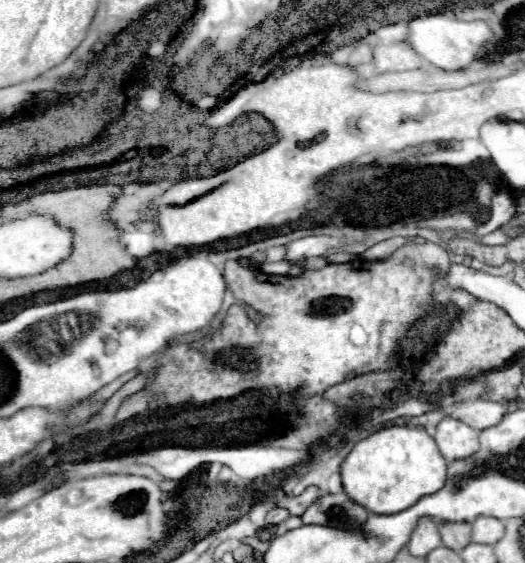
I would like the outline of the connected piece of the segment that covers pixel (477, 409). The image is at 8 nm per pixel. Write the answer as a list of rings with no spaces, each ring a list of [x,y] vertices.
[[[473,399],[467,403],[457,403],[451,411],[451,415],[455,419],[467,423],[469,427],[473,427],[477,431],[497,425],[497,421],[501,421],[501,417],[505,417],[505,413],[507,413],[505,405],[485,401],[485,399]]]

